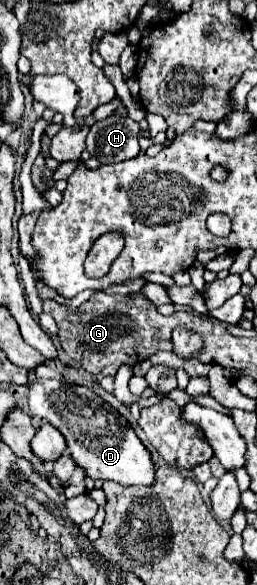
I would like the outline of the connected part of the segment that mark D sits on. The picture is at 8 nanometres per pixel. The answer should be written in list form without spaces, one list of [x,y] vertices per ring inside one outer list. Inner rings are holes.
[[[41,364],[31,376],[29,408],[33,416],[49,420],[65,436],[75,464],[81,466],[89,478],[113,480],[123,486],[153,484],[155,466],[151,452],[143,446],[129,422],[113,406],[109,412],[109,404],[103,402],[103,398],[99,398],[93,390],[85,386],[67,390],[67,382],[57,370]]]

